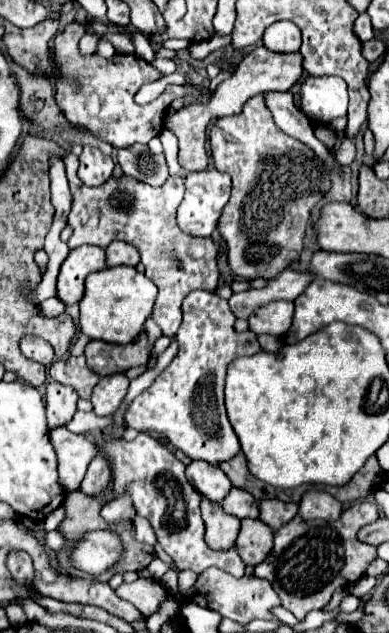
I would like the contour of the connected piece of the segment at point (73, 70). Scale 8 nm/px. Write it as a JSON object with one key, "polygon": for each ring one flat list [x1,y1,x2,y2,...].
{"polygon":[[73,22,53,38,55,66,59,70,55,100,59,108,63,110,65,118,71,120,71,124,81,124,83,128,95,132,95,136,99,136,115,148,127,148,135,142,147,144,153,136,159,134,165,110,173,102,171,96,177,96,177,92,173,90,177,86,169,86,157,100,149,102,147,106,135,104,133,96,137,94,137,90,145,82,157,80,161,74,135,54,115,54,107,60,97,54,81,56,77,42,83,34,85,26]]}

